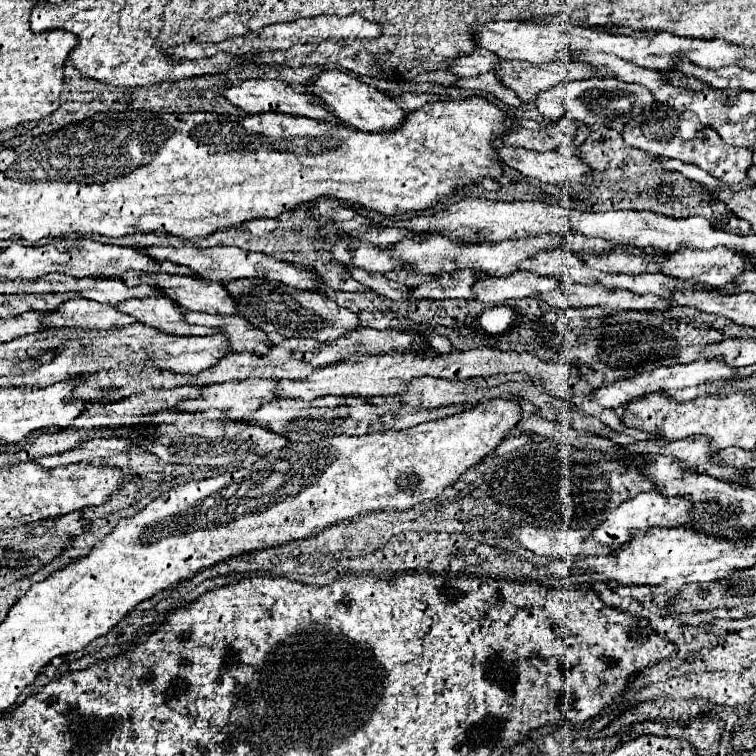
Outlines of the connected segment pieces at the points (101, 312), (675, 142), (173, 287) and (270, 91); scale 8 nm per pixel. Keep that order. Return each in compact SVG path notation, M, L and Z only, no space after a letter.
M84 299L66 301L52 313L46 313L42 319L44 329L54 329L54 327L110 329L130 323L136 323L136 317L128 317L126 313L120 313L112 305L100 305L96 301L84 301Z
M664 103L646 105L638 117L632 117L622 131L626 145L642 149L660 159L678 159L684 163L694 163L712 177L726 185L736 185L746 179L746 171L752 165L752 149L726 145L718 133L704 127L694 113L680 113Z
M138 271L116 273L116 275L112 275L112 277L124 281L128 287L136 287L136 285L140 285L140 283L146 283L146 285L150 285L150 287L156 287L156 289L160 289L168 299L172 299L176 305L180 305L182 309L188 309L188 311L206 311L206 313L220 313L220 315L234 315L234 313L236 313L236 305L234 305L232 297L228 297L228 291L224 289L222 283L200 281L200 279L186 277L186 275L138 273Z
M248 79L242 81L234 87L228 87L224 91L224 97L228 99L228 103L240 107L244 113L248 115L256 115L256 113L266 113L266 111L274 111L274 113L286 113L286 115L302 115L302 117L310 117L310 119L320 119L320 121L328 121L328 123L338 123L340 121L328 113L328 109L324 109L322 101L316 101L316 97L312 97L310 93L300 93L292 87L288 87L282 81L272 81L272 79Z

